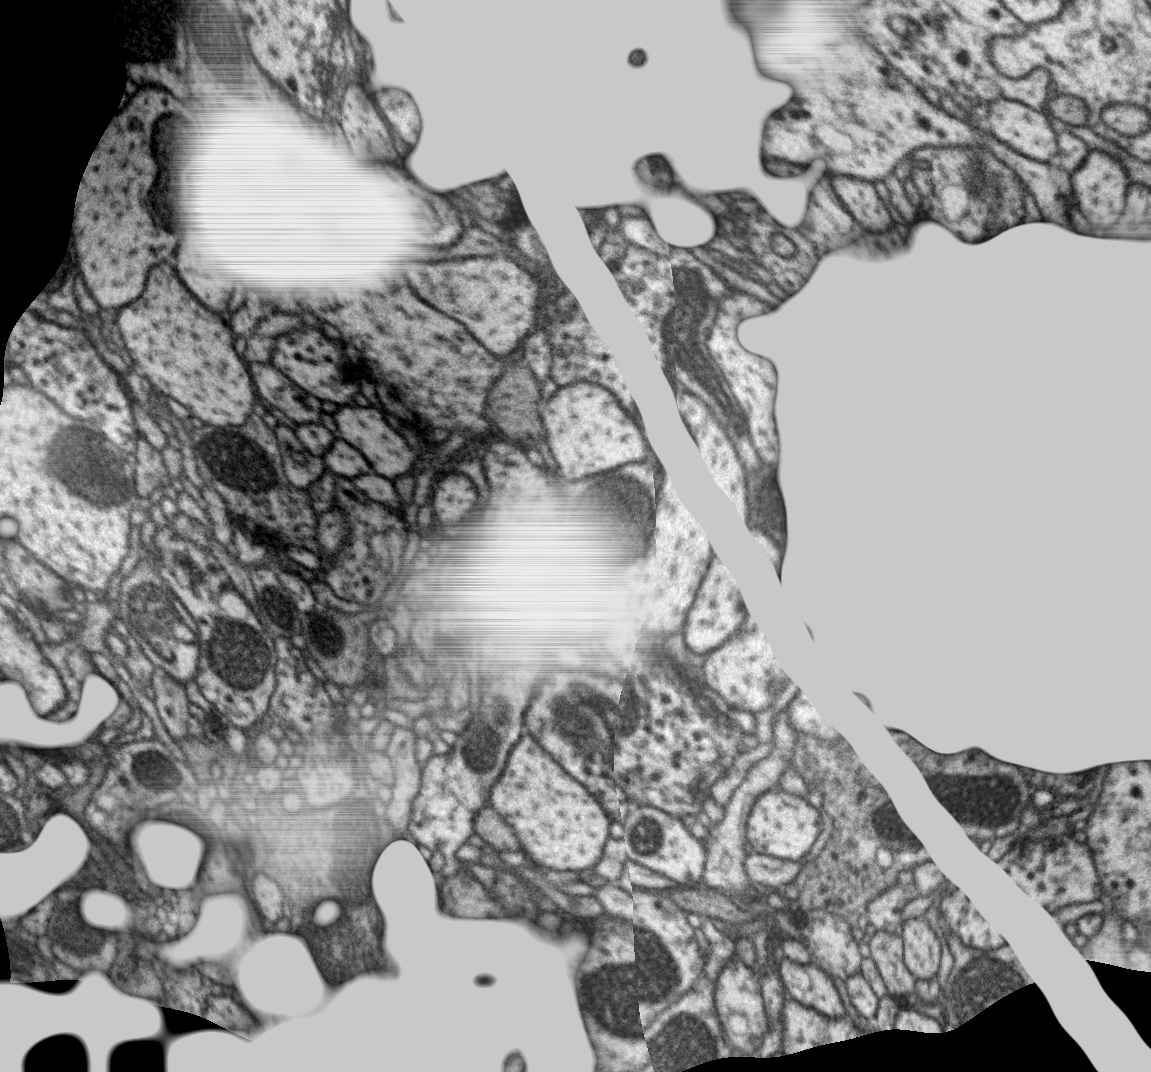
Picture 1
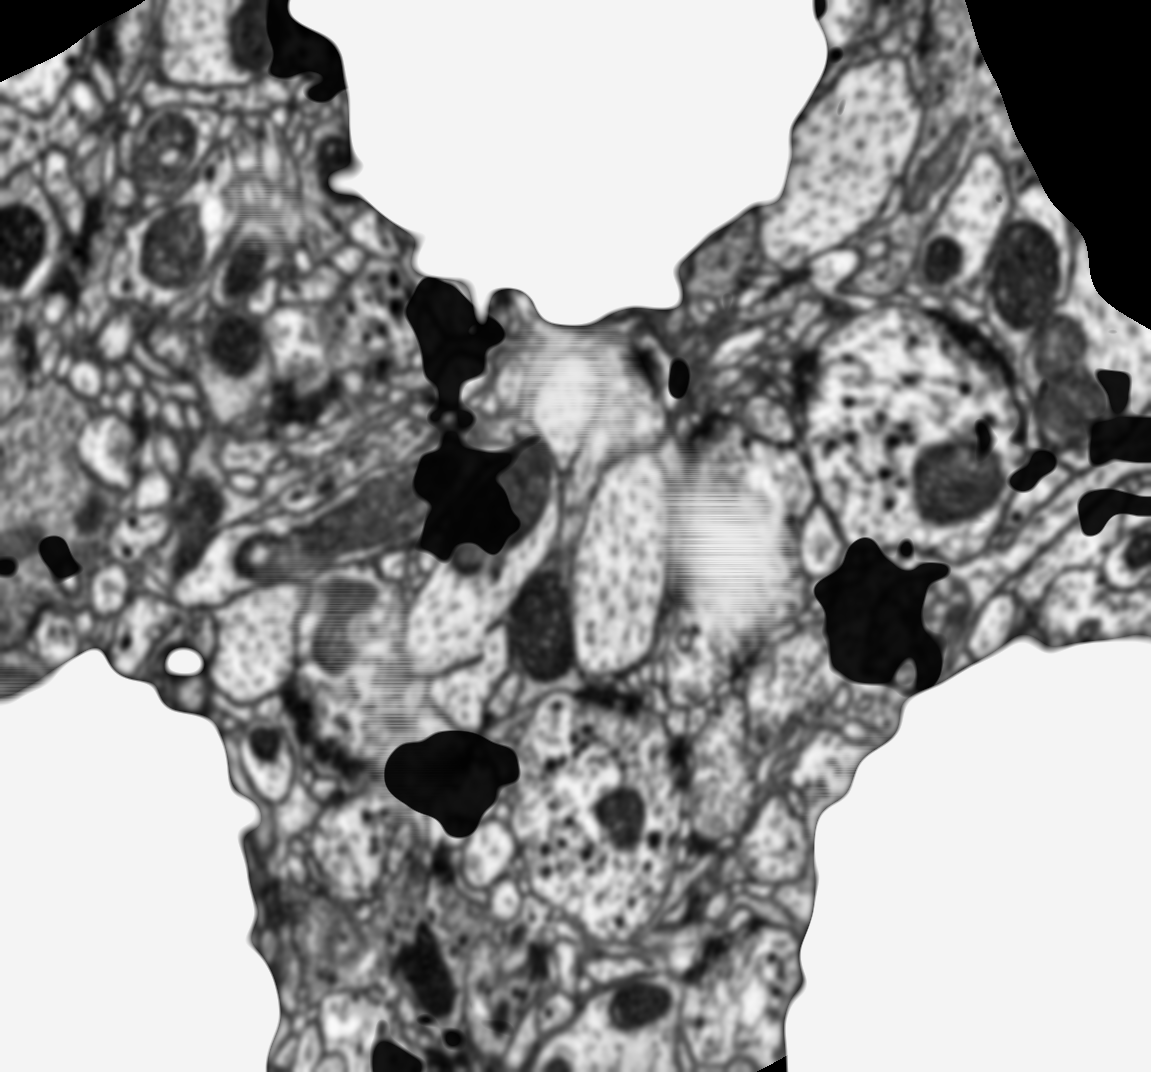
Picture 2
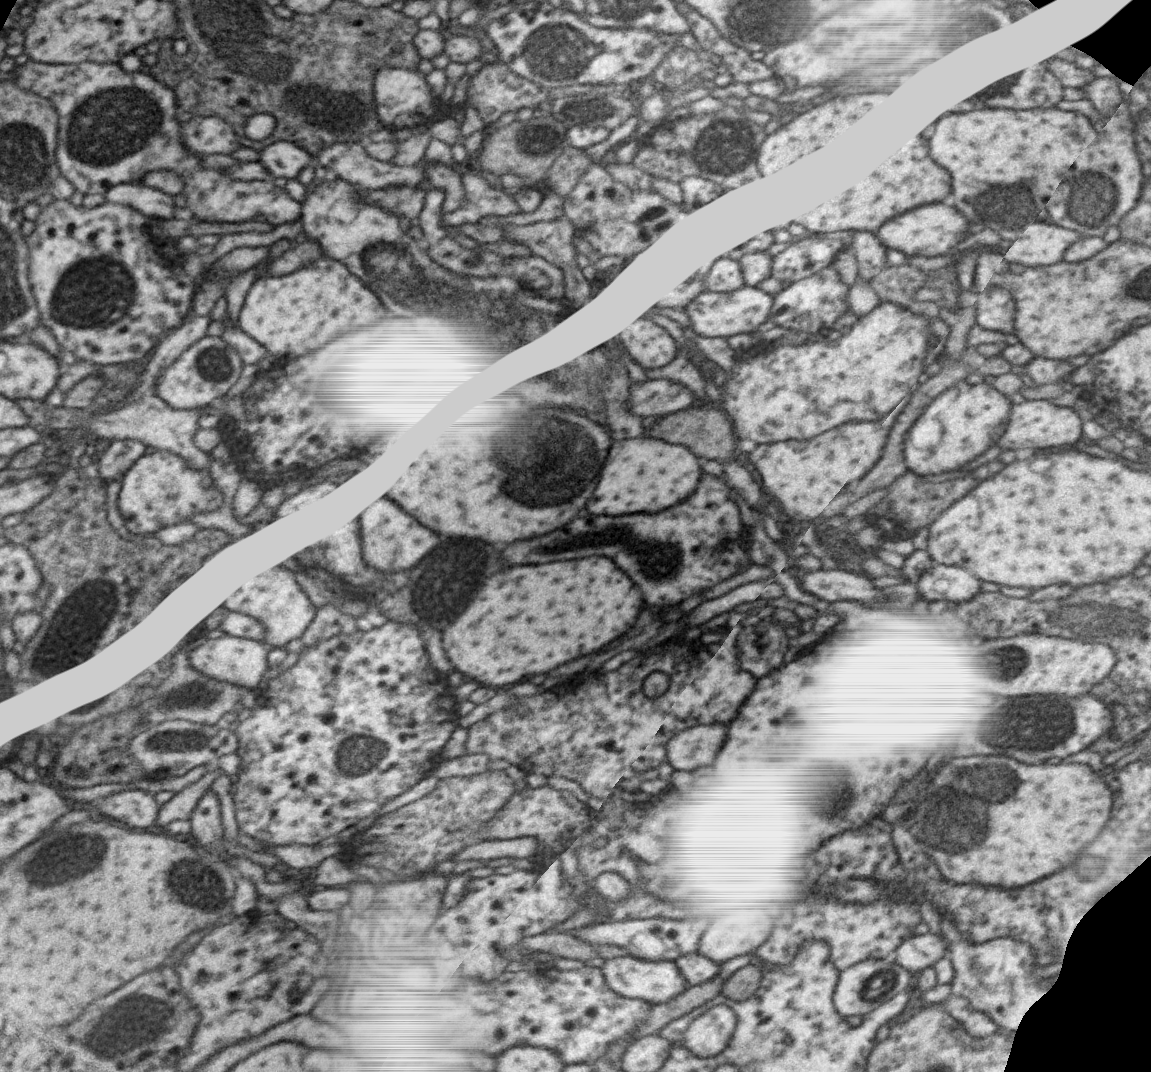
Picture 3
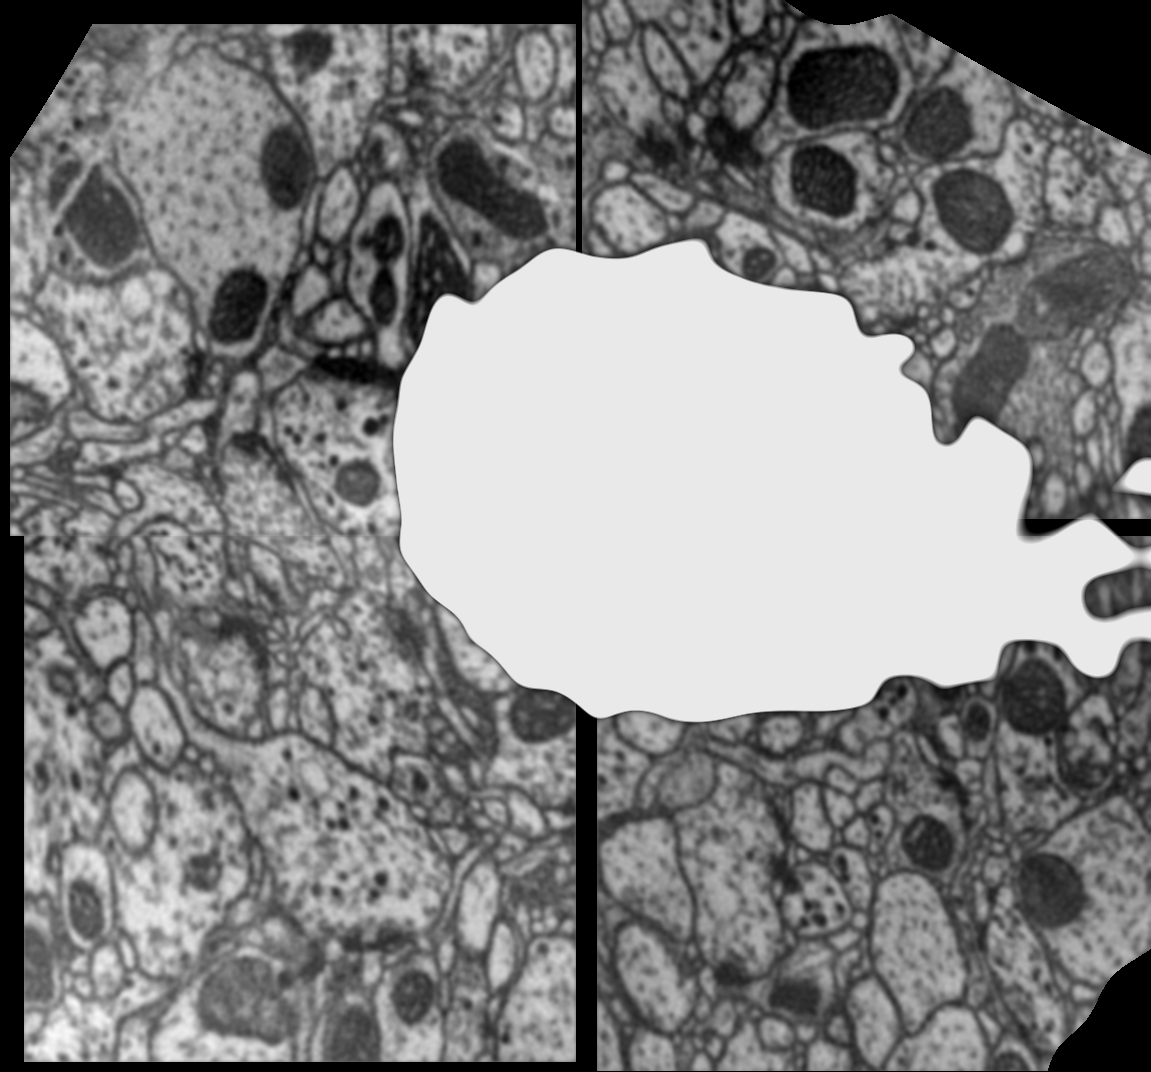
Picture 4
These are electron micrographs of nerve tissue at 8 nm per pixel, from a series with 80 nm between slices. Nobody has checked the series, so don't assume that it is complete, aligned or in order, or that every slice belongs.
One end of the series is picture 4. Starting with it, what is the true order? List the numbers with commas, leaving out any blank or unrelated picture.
4, 1, 3, 2

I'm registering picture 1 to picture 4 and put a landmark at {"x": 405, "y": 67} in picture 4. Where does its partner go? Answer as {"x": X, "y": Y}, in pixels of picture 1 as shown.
{"x": 1070, "y": 847}

